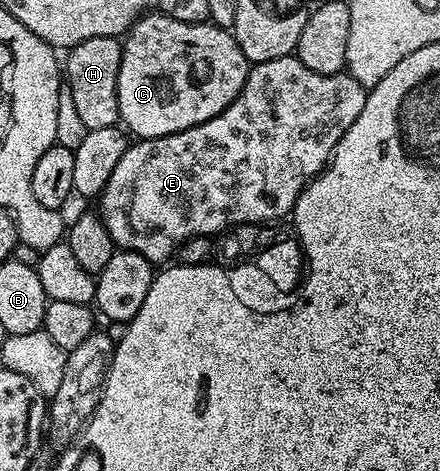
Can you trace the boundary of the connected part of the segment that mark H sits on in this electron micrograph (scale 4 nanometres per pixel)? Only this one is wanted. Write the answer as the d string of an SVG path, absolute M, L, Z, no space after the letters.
M115 36L88 37L88 41L80 41L69 48L67 59L64 59L64 86L71 90L73 104L77 115L84 121L87 131L108 129L119 122L118 114L118 74L122 60L122 43Z

